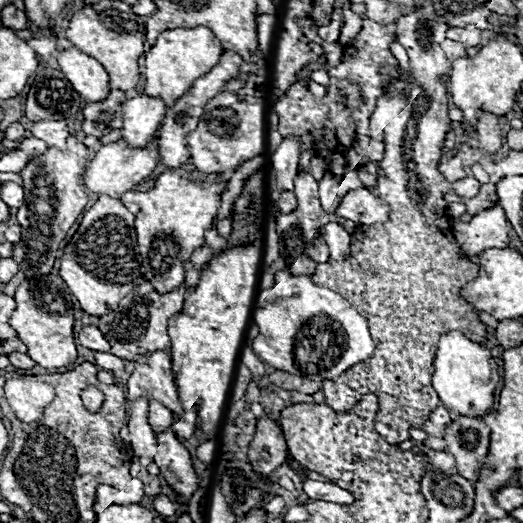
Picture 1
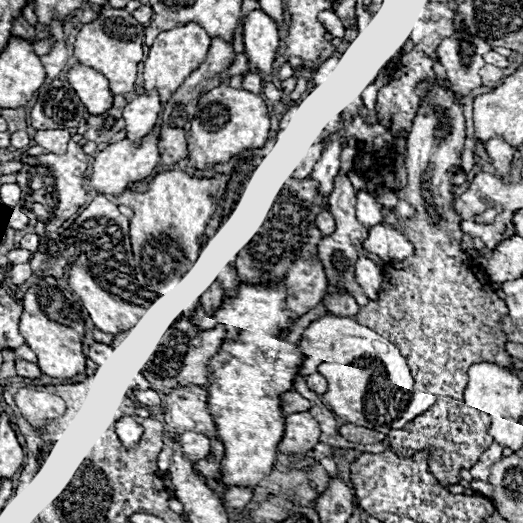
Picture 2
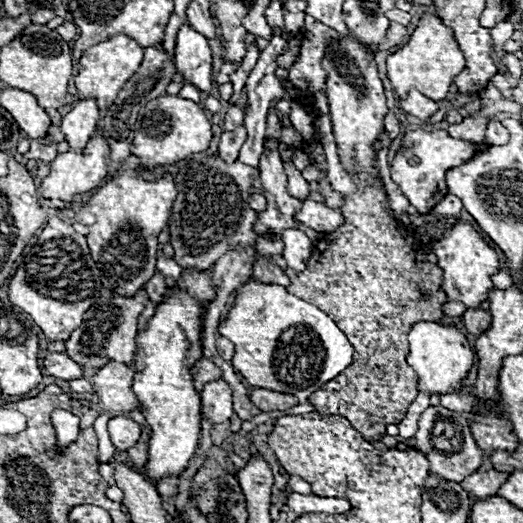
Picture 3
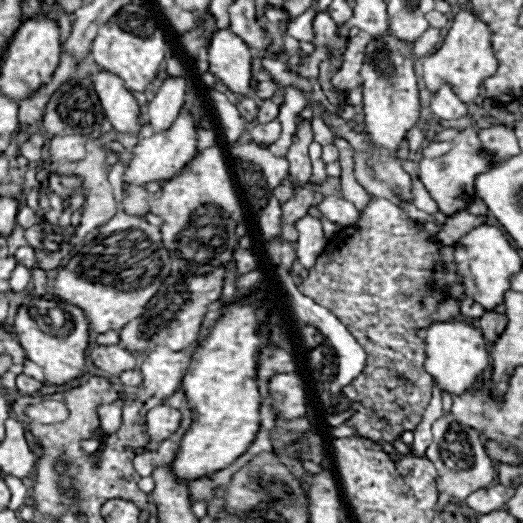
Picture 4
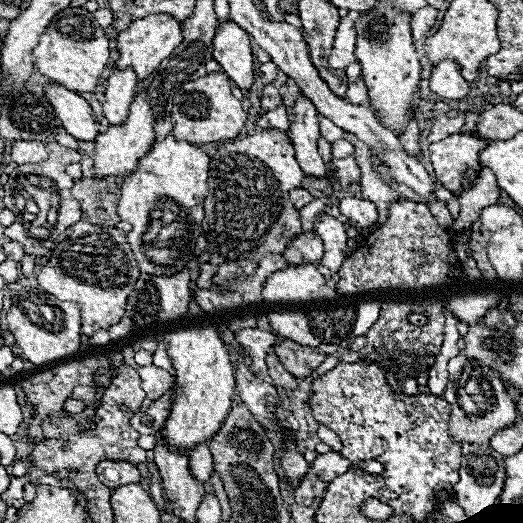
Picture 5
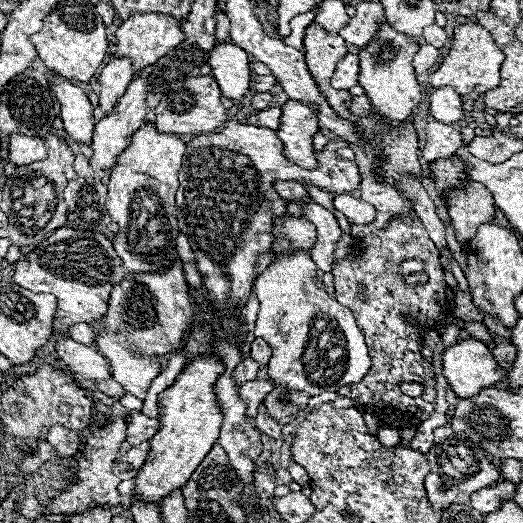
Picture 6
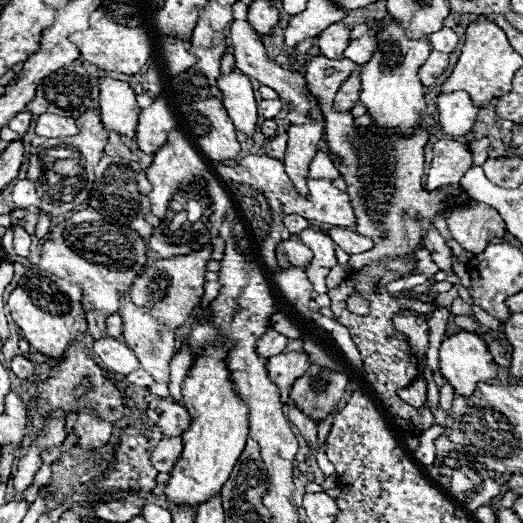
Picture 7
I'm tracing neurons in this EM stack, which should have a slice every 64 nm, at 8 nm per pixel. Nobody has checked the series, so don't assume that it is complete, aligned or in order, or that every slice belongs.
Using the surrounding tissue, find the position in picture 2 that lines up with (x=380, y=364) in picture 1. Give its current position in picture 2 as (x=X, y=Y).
(x=439, y=409)

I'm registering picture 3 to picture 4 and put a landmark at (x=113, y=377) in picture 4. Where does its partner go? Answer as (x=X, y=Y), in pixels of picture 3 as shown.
(x=68, y=387)

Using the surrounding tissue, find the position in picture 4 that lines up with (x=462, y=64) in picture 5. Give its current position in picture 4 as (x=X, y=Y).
(x=458, y=85)

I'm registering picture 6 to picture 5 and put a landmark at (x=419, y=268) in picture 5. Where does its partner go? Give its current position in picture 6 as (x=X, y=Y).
(x=411, y=280)

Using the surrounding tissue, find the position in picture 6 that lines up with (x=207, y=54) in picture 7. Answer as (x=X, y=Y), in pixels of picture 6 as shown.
(x=204, y=31)

